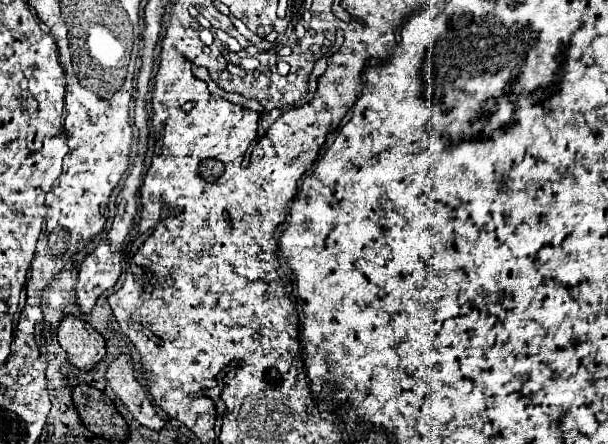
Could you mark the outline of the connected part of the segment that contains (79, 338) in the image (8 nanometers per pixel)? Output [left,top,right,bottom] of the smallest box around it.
[59,316,105,370]

